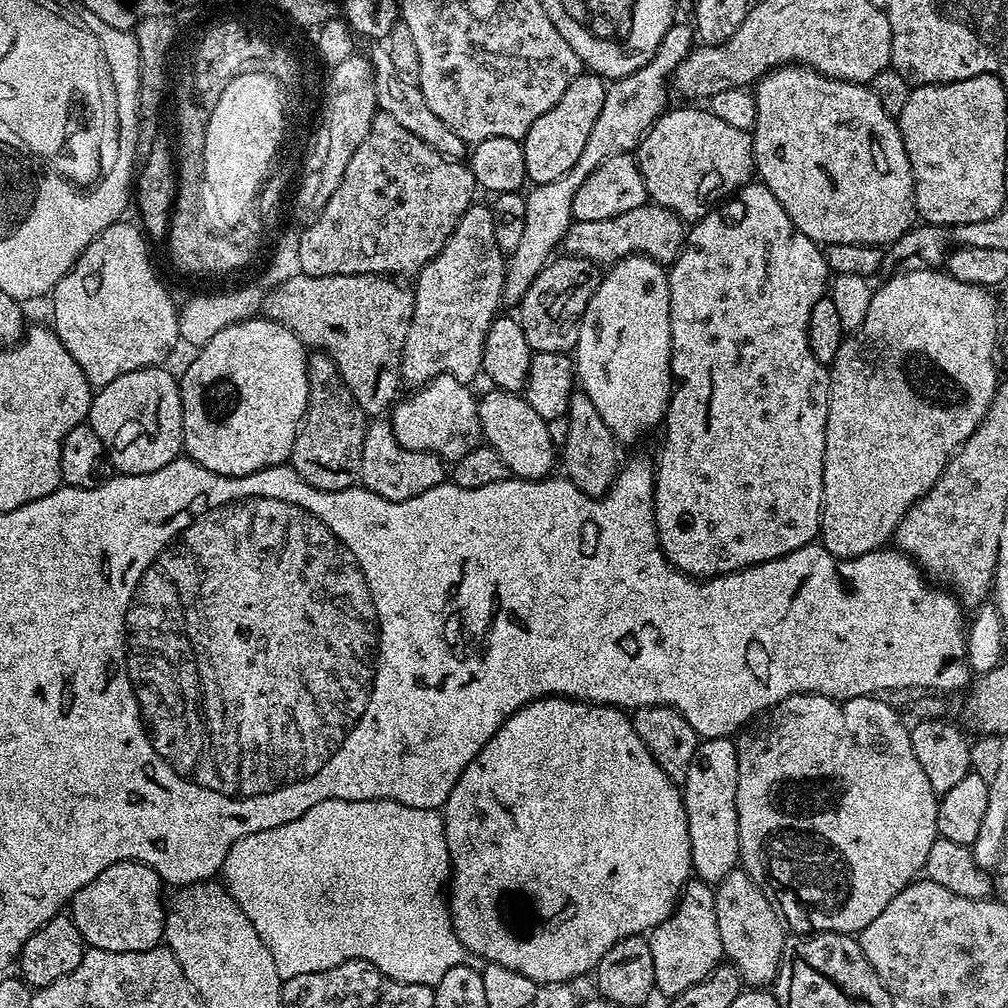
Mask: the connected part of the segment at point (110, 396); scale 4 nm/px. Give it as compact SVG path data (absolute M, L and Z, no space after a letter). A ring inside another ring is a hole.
M167 367L130 370L114 382L103 385L93 395L87 424L106 446L109 465L119 475L137 476L162 470L174 462L184 447L182 402L177 377L167 372Z

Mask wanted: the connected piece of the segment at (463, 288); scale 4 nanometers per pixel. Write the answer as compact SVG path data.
M473 203L472 207L462 214L454 234L442 246L442 250L422 269L414 280L414 314L410 322L410 334L406 334L406 346L400 359L400 379L405 385L419 386L428 384L439 376L453 376L465 382L472 382L481 375L482 350L486 334L493 320L498 315L504 298L504 269L506 256L498 250L494 242L494 222L491 207Z

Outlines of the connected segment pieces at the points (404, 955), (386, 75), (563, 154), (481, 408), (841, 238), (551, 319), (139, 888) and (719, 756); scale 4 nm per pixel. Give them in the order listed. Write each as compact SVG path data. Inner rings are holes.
M327 800L318 802L318 806L310 806L302 818L294 818L294 822L286 822L282 826L274 826L270 830L258 830L258 834L250 834L234 846L224 859L222 883L228 893L242 906L242 914L250 918L254 930L258 930L258 938L270 950L274 958L274 966L278 970L281 981L294 978L294 974L314 974L318 970L330 970L347 960L369 960L382 974L391 980L407 984L436 985L446 974L446 970L454 970L454 966L465 963L466 953L462 942L452 929L452 914L448 910L446 889L450 884L450 861L446 846L446 830L444 818L439 811L430 808L402 806L393 800Z
M376 46L373 48L376 49L370 53L370 59L374 74L377 109L390 114L390 118L394 118L394 122L401 124L405 130L410 130L410 134L414 134L414 138L422 138L422 142L426 142L426 146L438 150L443 156L467 157L470 152L469 145L465 144L462 138L458 138L458 134L454 134L454 130L450 130L450 126L446 126L446 122L442 122L442 118L438 118L438 114L434 114L434 110L430 110L430 106L426 106L426 98L422 98L419 83L413 82L394 67L394 62L390 62L387 47Z
M581 74L566 86L566 94L530 126L530 130L522 141L524 157L526 158L526 174L533 185L554 182L554 178L562 178L586 147L586 138L590 138L590 129L602 111L602 102L606 84L601 77L595 74Z
M488 390L478 400L478 418L480 431L487 447L496 448L502 454L502 462L506 462L509 473L521 480L542 480L549 475L552 463L557 463L557 445L550 442L548 421L530 407L523 395L514 392Z
M785 64L782 68L774 68L771 72L761 76L754 85L756 97L756 121L752 127L752 153L756 159L755 175L768 187L770 194L782 202L782 210L790 214L790 222L806 238L815 244L825 245L834 242L854 242L855 244L875 244L877 246L891 246L902 234L906 234L914 224L914 182L910 170L910 158L906 158L906 146L902 142L902 134L897 117L886 114L882 110L882 102L878 102L878 94L872 92L867 84L855 84L845 80L835 80L823 76L803 64Z
M560 254L549 260L538 278L530 282L530 290L526 290L518 305L522 334L526 334L526 342L533 352L571 353L575 349L580 323L590 298L598 290L601 275L595 261L581 256Z
M137 860L118 862L94 882L82 886L70 901L70 919L82 934L88 948L111 952L145 952L164 940L164 913L166 911L165 885L160 875L150 866Z
M701 739L694 750L694 762L686 770L682 781L682 795L686 822L690 830L690 858L695 879L713 886L722 882L726 874L737 871L740 864L738 842L738 758L731 739Z

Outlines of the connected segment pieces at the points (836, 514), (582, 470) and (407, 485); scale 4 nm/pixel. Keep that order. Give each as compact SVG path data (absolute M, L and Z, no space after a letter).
M923 266L913 267L908 272L900 272L897 276L892 276L885 282L881 288L877 287L870 298L870 310L866 310L866 319L863 320L862 326L858 326L858 330L851 334L845 335L842 346L838 350L838 354L833 358L828 368L828 381L830 382L830 390L828 391L828 413L826 414L826 450L824 451L824 469L822 470L822 510L820 511L820 535L819 543L824 545L826 550L830 550L830 554L834 554L838 558L847 558L849 556L861 556L862 554L870 554L874 550L885 547L895 537L896 528L902 522L902 518L910 510L910 506L916 500L921 500L938 482L938 478L942 474L942 470L948 465L949 460L960 451L961 446L968 441L970 434L974 434L974 430L978 430L978 426L982 422L982 418L986 418L986 414L990 410L990 404L998 387L998 379L996 380L996 360L998 361L998 345L1002 335L1000 329L1000 320L996 317L996 300L992 297L993 293L986 288L980 288L976 284L967 284L966 282L958 282L953 276L949 276L947 271L933 270Z
M582 390L573 392L567 417L570 422L570 431L562 446L563 475L574 486L578 486L578 490L582 490L582 494L605 496L608 489L612 487L612 483L616 481L618 441L613 436L610 426L606 426L606 422L602 422L602 414L598 414L594 402L590 402L590 398Z
M376 418L369 423L362 442L362 466L358 480L363 487L382 498L405 500L445 483L446 464L432 452L406 450L394 438L391 423L384 418Z

